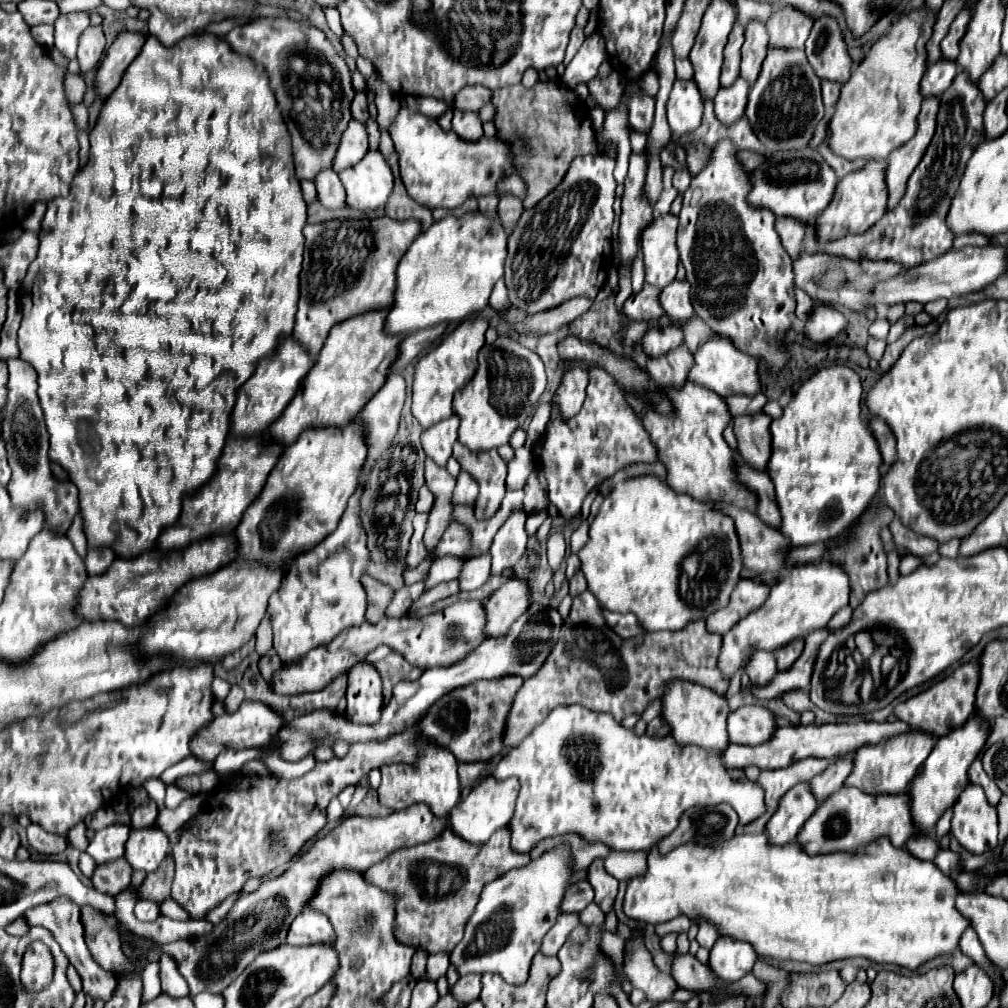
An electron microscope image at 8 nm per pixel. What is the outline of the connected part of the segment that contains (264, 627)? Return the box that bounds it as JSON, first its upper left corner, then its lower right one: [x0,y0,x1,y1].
[256,616,272,654]

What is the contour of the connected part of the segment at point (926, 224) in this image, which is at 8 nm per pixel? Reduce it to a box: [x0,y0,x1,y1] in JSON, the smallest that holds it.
[804,74,986,268]

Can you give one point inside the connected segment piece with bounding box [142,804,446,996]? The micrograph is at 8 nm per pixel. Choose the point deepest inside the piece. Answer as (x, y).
(258, 922)

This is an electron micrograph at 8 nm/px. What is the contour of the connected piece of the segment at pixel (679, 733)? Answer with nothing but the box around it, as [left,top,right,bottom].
[662,680,728,754]

